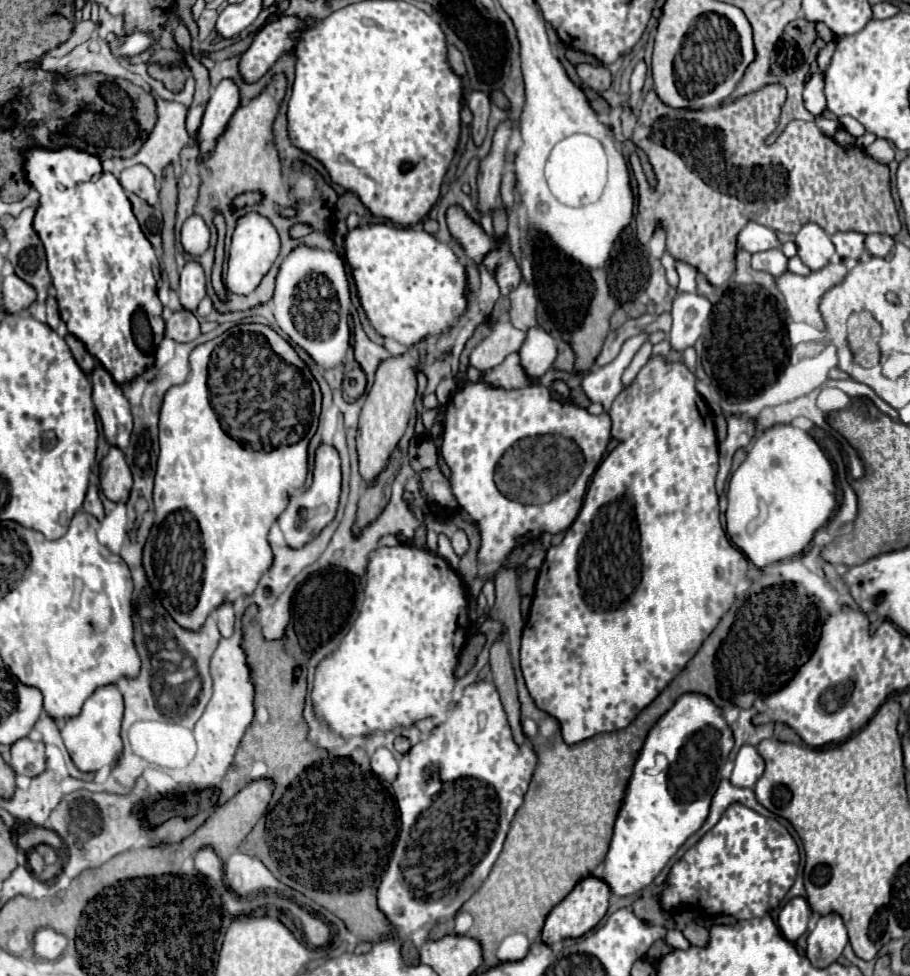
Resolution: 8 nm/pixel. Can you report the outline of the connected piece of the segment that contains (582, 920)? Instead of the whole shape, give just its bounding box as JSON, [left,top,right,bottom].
[543,876,611,944]

